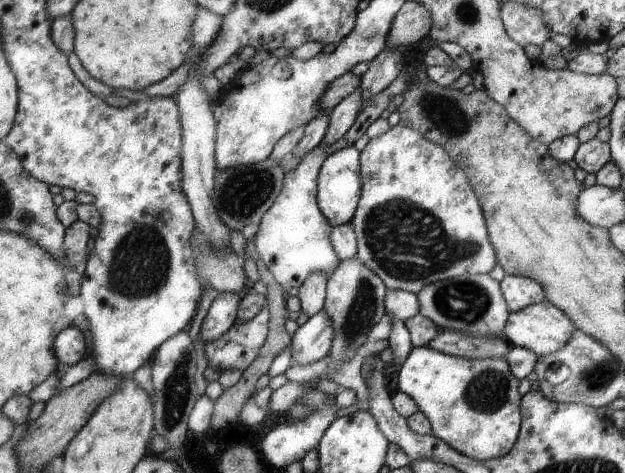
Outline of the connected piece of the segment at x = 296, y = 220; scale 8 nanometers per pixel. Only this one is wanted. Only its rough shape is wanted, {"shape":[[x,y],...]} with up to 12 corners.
{"shape":[[354,89],[286,172],[253,243],[285,290],[341,260],[318,203],[322,164],[362,107]]}

